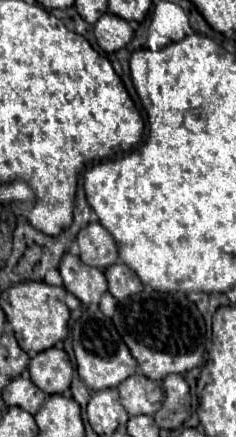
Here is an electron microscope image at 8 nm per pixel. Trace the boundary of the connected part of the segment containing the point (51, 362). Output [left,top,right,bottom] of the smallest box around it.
[30,348,72,394]

